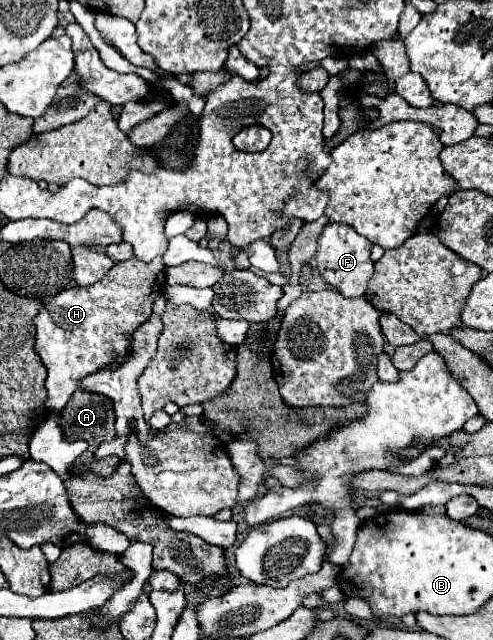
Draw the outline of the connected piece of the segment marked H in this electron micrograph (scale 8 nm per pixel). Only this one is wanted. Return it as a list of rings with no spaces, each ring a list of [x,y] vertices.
[[[161,256],[143,262],[127,260],[117,262],[107,276],[87,288],[63,290],[35,316],[35,352],[47,366],[47,408],[51,412],[61,412],[71,394],[77,390],[81,378],[109,368],[115,356],[127,352],[127,336],[133,334],[149,316],[153,302],[163,294],[165,286],[165,266]]]

